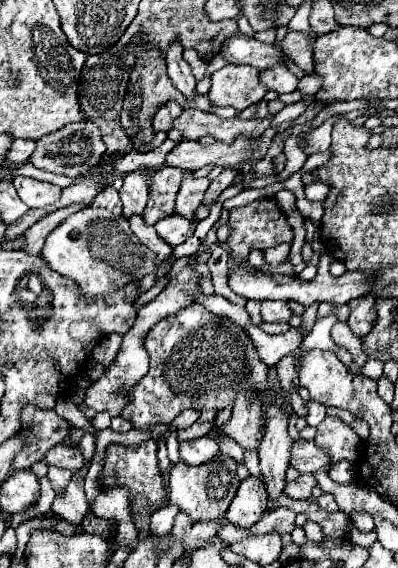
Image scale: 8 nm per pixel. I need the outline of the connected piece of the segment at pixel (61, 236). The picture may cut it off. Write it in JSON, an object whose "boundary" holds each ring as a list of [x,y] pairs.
{"boundary":[[[87,207],[67,217],[63,225],[53,229],[41,249],[41,257],[59,275],[71,277],[87,297],[109,297],[125,285],[141,281],[157,263],[155,253],[131,233],[123,215],[115,217],[111,211],[95,207]]]}

